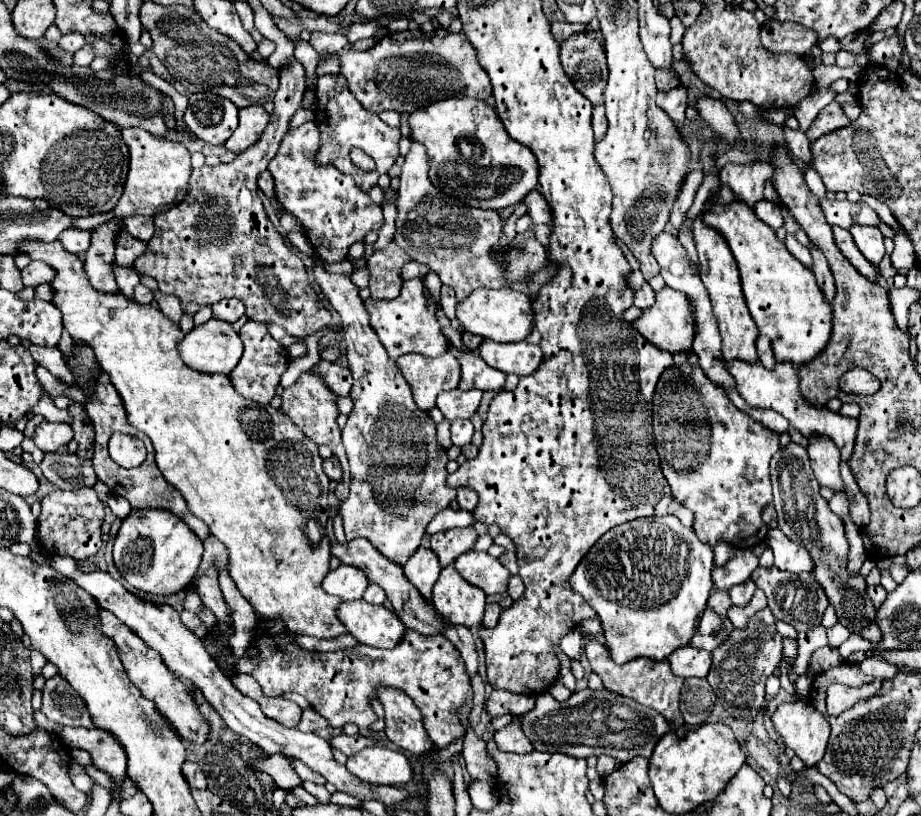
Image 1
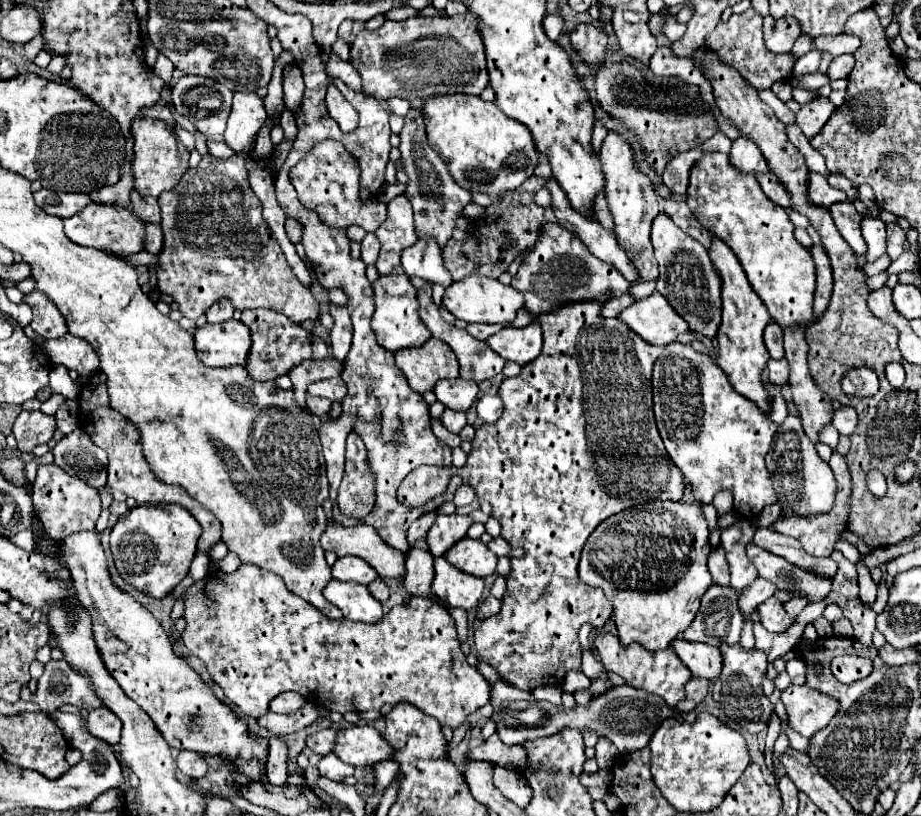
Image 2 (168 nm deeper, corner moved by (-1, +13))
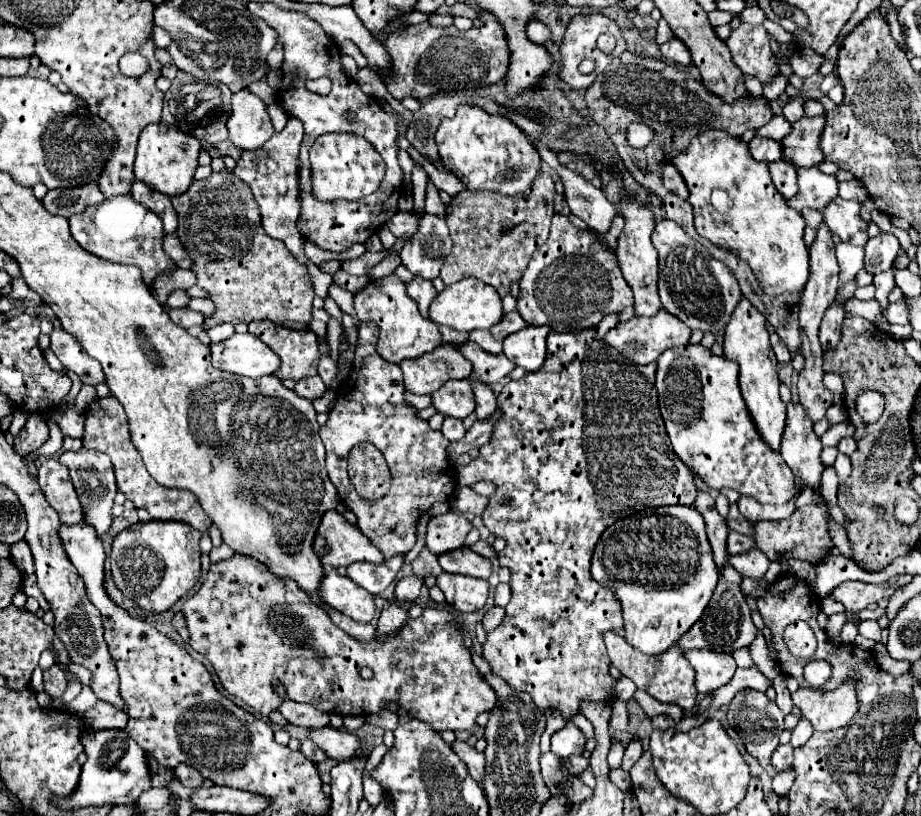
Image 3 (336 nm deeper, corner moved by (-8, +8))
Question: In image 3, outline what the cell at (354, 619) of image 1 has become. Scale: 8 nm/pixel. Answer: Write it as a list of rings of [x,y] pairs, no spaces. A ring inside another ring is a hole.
[[[325,568],[325,576],[319,586],[319,596],[357,622],[371,622],[375,618],[375,598],[361,586],[353,584],[347,576],[341,576],[335,568]]]

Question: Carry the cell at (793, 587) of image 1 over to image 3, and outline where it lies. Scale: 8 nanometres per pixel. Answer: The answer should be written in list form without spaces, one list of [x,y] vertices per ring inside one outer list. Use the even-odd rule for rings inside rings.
[[[729,532],[729,538],[727,538],[727,548],[729,548],[729,554],[743,554],[743,552],[749,552],[755,548],[755,540],[751,536],[743,536],[739,532]]]

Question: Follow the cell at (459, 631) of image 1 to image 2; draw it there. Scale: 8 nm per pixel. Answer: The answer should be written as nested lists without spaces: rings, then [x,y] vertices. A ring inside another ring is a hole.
[[[410,549],[406,557],[406,575],[404,575],[404,589],[408,595],[420,595],[430,599],[430,583],[434,579],[434,567],[432,567],[432,555],[430,551],[422,549]]]

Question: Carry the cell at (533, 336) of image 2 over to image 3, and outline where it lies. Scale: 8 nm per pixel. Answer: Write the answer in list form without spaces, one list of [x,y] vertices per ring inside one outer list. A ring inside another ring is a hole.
[[[527,326],[503,340],[503,352],[513,364],[529,372],[539,370],[545,362],[545,338],[549,332],[549,326]]]

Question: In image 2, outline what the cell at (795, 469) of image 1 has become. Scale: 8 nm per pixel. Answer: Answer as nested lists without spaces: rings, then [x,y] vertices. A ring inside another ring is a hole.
[[[788,415],[778,425],[772,449],[766,455],[766,467],[778,493],[778,503],[784,507],[786,515],[812,515],[832,509],[836,495],[836,481],[832,469],[818,457],[810,439],[806,439],[802,423],[796,415]]]

